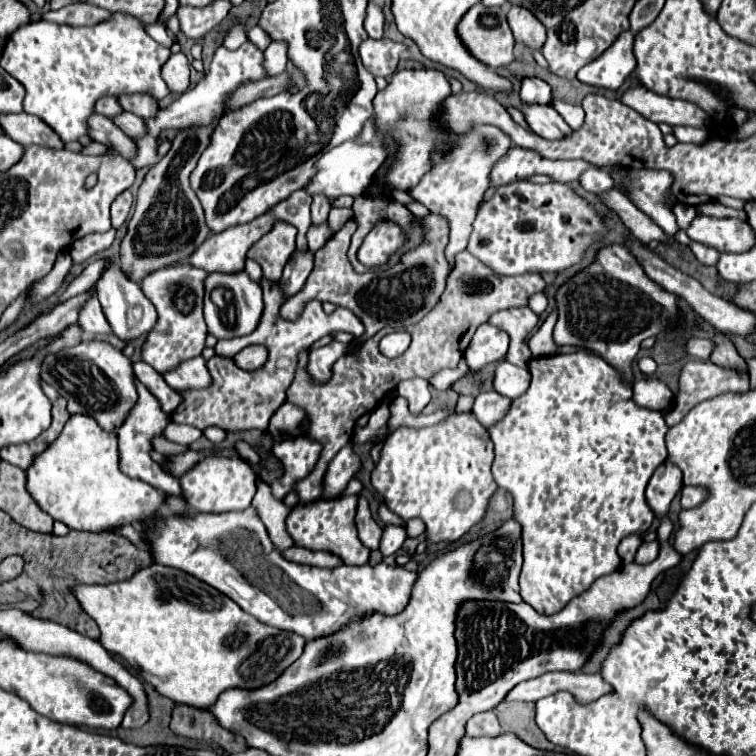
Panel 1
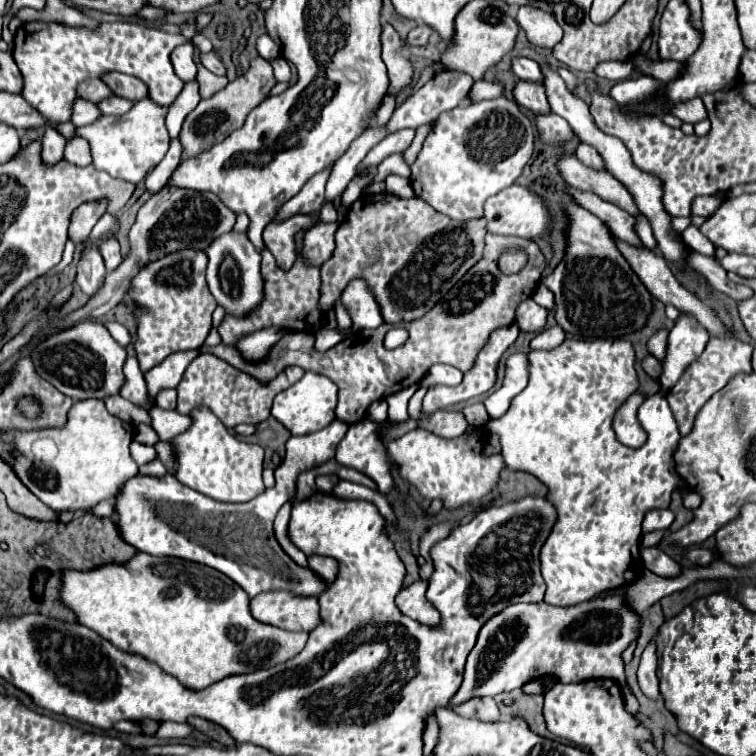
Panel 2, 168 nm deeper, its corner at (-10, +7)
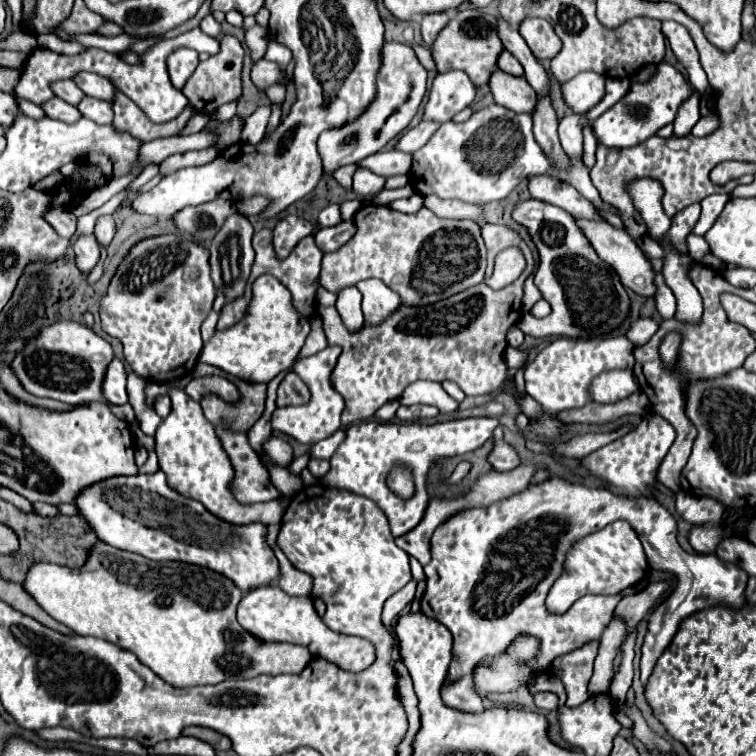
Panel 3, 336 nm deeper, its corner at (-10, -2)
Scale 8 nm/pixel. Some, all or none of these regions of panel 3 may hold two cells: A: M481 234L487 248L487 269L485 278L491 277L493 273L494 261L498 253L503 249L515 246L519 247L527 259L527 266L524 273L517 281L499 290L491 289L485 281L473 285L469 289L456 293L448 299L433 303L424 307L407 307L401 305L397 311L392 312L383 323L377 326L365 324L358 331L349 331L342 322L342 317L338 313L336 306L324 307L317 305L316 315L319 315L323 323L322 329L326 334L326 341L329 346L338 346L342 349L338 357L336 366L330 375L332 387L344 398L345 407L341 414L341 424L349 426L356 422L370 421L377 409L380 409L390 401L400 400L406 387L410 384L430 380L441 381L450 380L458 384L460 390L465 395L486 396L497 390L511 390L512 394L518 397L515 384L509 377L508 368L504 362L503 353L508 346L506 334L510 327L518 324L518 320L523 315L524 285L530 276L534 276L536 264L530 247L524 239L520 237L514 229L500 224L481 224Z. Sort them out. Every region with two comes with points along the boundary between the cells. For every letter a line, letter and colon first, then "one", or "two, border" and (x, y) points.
A: one

